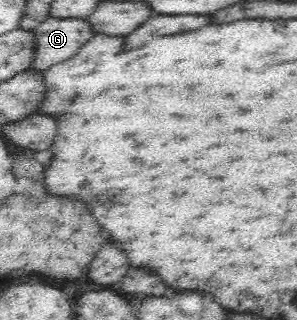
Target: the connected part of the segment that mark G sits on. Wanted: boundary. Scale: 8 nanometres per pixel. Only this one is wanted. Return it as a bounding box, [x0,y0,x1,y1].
[31,17,96,71]

